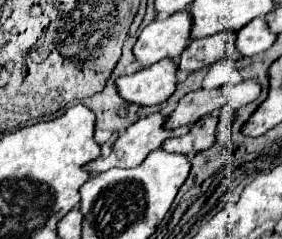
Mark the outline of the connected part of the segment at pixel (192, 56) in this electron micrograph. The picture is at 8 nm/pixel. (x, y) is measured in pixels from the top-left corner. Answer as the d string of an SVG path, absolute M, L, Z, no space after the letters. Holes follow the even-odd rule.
M231 32L195 38L189 44L189 48L181 54L179 70L195 72L195 70L201 70L201 68L205 68L221 58L229 58L233 62L237 62L241 58L241 54L237 52L237 46L235 46L235 34L231 34ZM229 36L233 36L231 48L229 48Z

